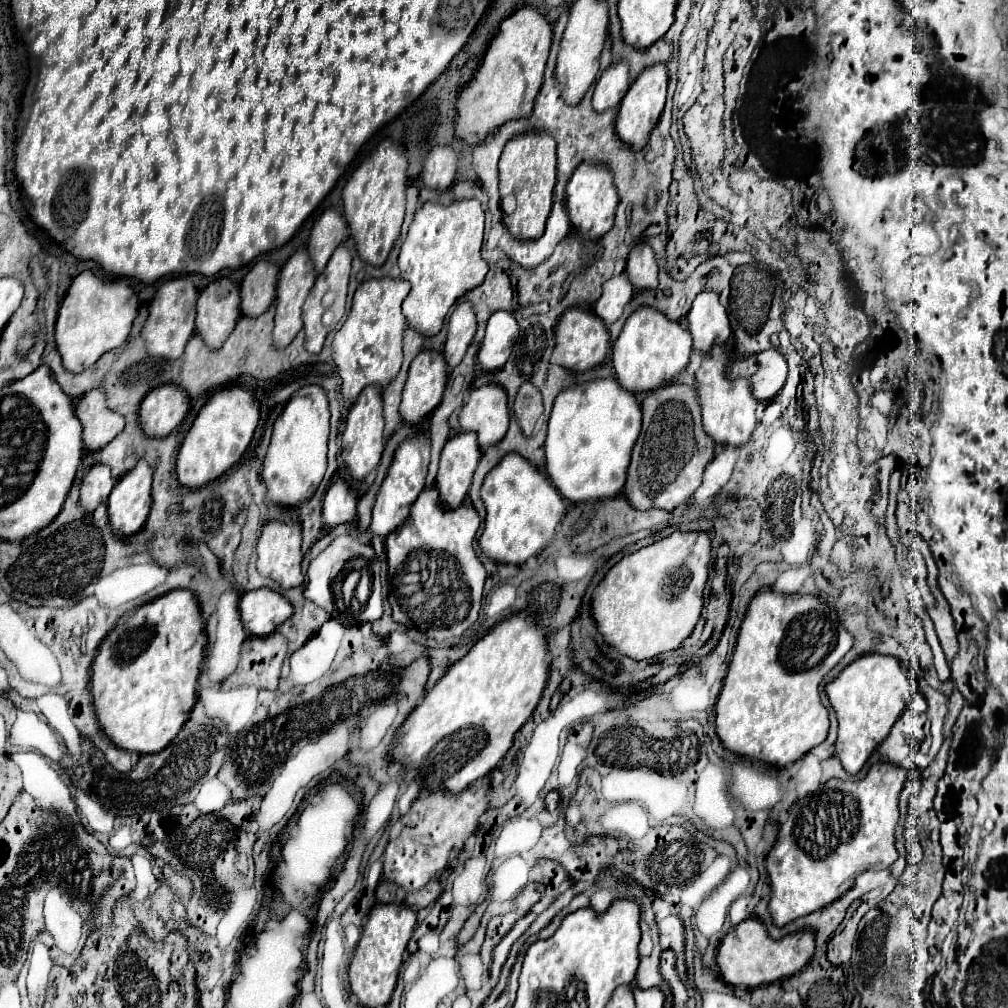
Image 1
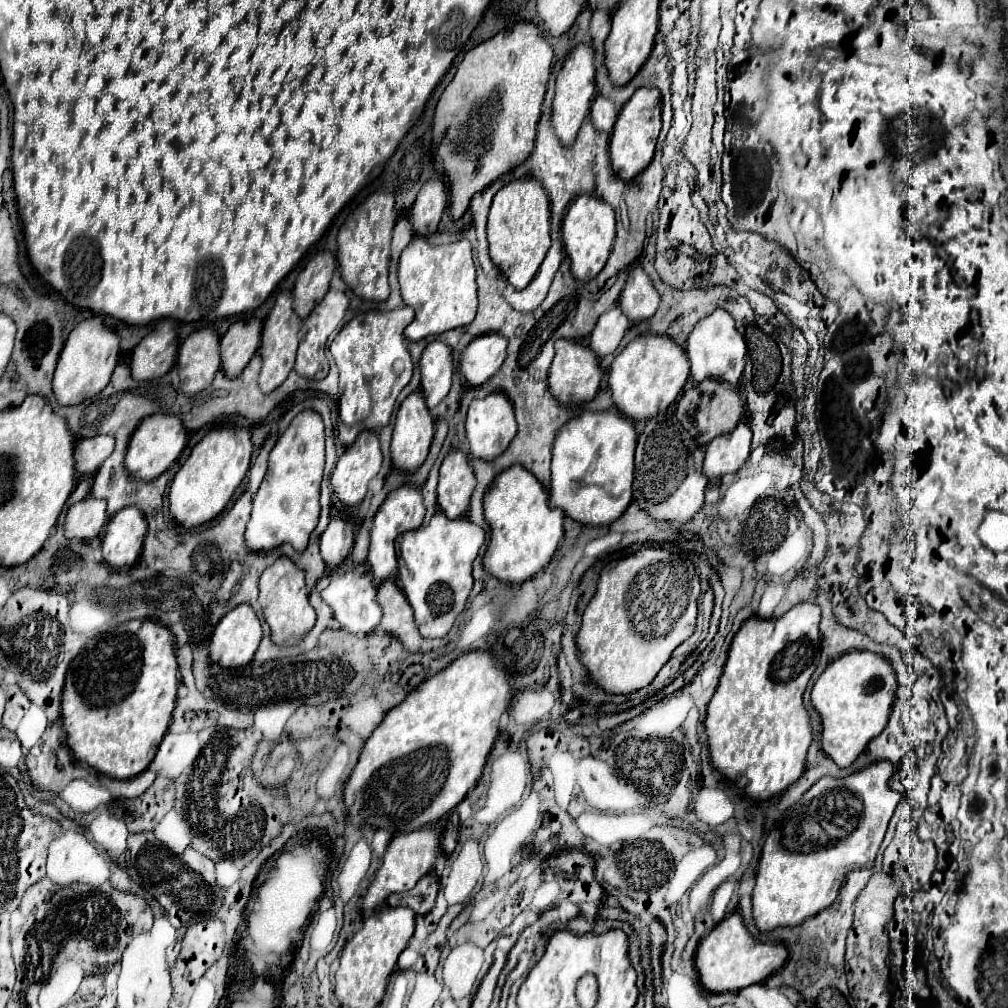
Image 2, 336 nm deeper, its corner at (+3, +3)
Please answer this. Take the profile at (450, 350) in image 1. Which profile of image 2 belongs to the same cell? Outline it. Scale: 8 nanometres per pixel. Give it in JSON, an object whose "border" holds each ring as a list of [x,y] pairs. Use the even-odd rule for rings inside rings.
{"border":[[[432,341],[420,357],[420,371],[422,371],[420,387],[428,409],[434,409],[450,391],[452,373],[454,373],[450,353],[452,351],[448,345],[440,341]]]}

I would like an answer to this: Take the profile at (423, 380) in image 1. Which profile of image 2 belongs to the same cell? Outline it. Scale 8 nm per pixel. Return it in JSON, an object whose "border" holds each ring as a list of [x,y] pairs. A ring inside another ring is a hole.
{"border":[[[420,391],[412,393],[398,409],[394,437],[392,437],[392,463],[404,473],[414,473],[428,457],[434,437],[434,419],[424,403]]]}

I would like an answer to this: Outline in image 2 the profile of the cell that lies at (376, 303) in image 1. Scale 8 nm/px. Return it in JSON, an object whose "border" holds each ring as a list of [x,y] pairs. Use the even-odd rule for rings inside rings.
{"border":[[[400,307],[388,313],[370,311],[354,317],[332,341],[330,353],[340,371],[338,403],[338,439],[350,447],[364,429],[378,431],[390,423],[400,391],[412,379],[412,361],[406,349],[404,329],[414,319],[412,307]]]}

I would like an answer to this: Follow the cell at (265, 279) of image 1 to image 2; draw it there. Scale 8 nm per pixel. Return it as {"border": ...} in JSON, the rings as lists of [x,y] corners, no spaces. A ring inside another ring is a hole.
{"border":[[[260,319],[238,321],[230,325],[228,333],[220,341],[220,357],[222,357],[222,371],[234,379],[242,373],[248,361],[254,357],[260,345]]]}

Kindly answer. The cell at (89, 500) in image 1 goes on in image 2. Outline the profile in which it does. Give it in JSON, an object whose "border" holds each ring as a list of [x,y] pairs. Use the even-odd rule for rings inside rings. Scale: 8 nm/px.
{"border":[[[88,495],[84,501],[68,509],[64,521],[64,535],[66,539],[90,541],[100,535],[104,523],[106,523],[106,503]]]}

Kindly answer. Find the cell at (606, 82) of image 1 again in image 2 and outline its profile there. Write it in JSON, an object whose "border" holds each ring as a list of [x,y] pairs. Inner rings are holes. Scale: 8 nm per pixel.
{"border":[[[598,95],[592,103],[592,109],[590,109],[590,121],[592,121],[594,129],[600,133],[610,133],[614,129],[616,117],[618,117],[616,105],[610,99]]]}

